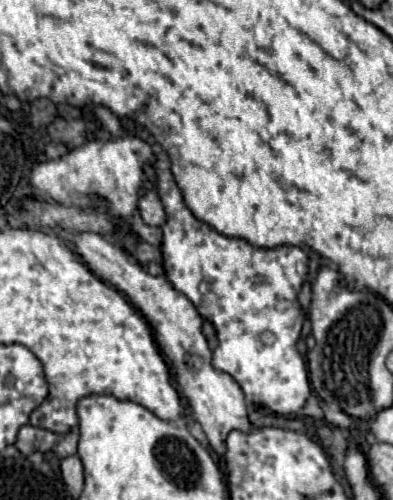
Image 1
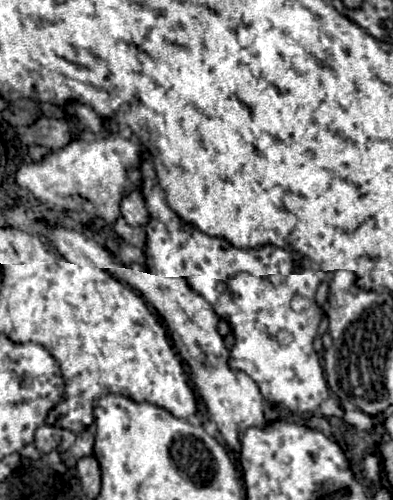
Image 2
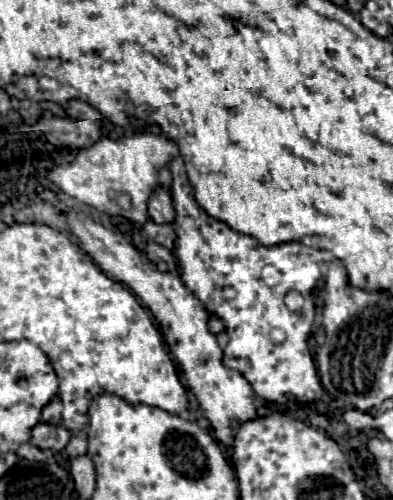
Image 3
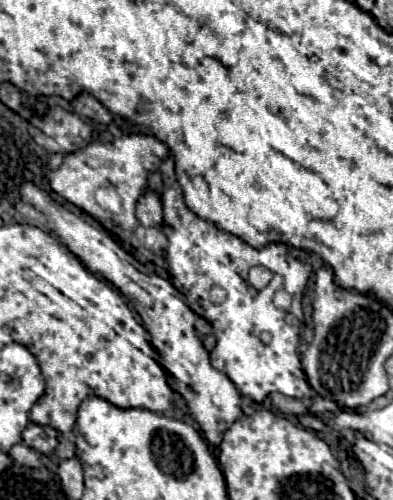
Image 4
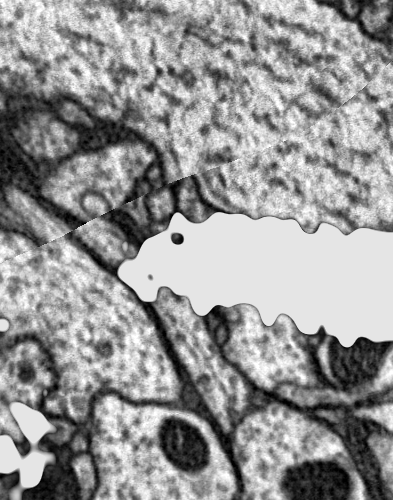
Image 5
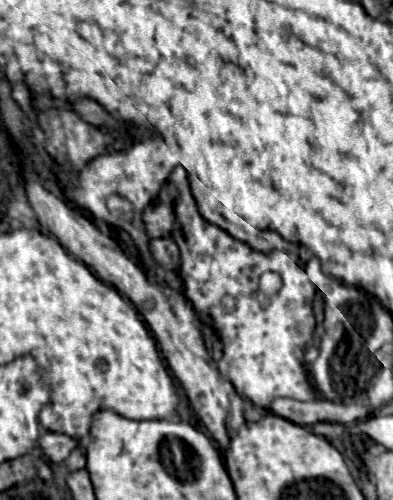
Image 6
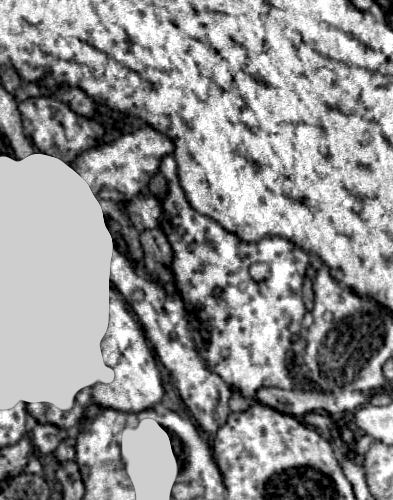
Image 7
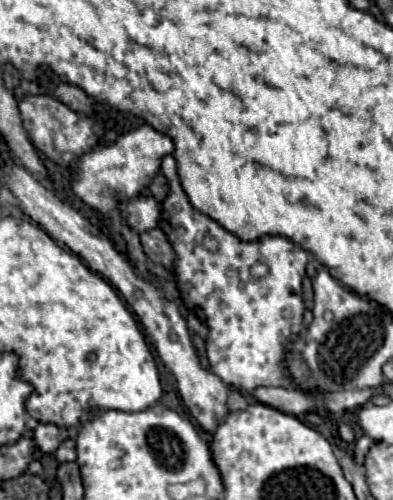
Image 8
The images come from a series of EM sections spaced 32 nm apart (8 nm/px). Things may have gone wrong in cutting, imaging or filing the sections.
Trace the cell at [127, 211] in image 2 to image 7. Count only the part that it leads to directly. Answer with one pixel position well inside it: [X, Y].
[145, 211]

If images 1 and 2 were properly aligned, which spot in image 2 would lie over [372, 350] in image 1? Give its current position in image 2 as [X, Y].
[389, 350]

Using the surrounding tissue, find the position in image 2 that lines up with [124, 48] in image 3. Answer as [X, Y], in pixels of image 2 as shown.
[118, 46]

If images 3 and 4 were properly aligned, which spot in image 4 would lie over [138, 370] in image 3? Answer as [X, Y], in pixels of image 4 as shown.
[127, 372]

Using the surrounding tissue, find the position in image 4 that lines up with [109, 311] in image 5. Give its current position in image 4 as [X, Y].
[96, 318]

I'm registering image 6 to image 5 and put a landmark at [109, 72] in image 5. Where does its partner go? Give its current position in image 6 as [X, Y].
[111, 56]

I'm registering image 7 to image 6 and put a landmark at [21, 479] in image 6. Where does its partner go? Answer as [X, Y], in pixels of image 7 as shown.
[10, 470]

